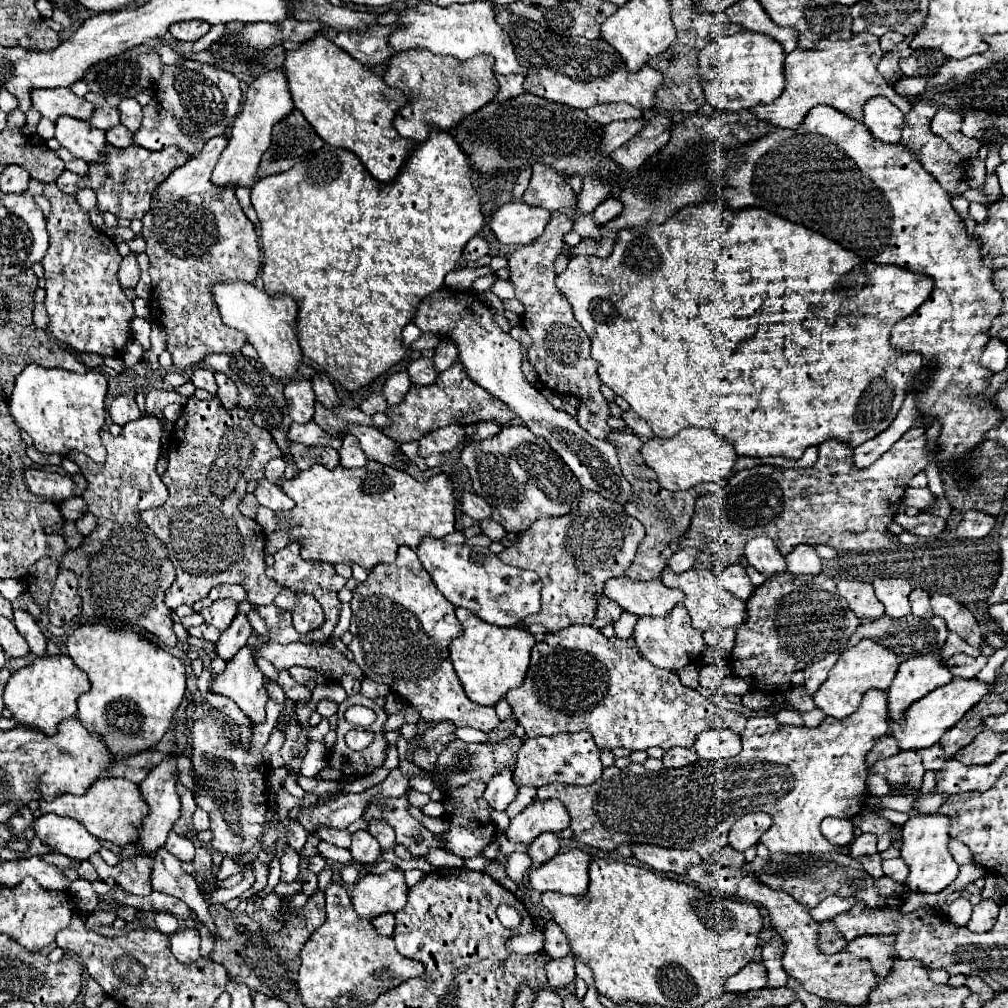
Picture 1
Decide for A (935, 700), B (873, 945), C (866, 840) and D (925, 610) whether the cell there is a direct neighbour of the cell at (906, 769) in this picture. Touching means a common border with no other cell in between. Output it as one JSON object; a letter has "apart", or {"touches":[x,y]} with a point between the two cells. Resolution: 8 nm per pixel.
{"A":{"touches":[909,749]},"B":"apart","C":"apart","D":"apart"}

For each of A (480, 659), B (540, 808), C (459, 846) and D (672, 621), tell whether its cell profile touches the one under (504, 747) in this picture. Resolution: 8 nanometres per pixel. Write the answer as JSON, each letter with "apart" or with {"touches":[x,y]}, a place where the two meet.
{"A":"apart","B":"apart","C":{"touches":[466,783]},"D":"apart"}

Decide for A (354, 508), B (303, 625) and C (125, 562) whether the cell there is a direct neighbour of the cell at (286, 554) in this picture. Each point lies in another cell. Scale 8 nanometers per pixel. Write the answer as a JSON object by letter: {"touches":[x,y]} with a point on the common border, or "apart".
{"A":{"touches":[310,559]},"B":{"touches":[315,600]},"C":"apart"}

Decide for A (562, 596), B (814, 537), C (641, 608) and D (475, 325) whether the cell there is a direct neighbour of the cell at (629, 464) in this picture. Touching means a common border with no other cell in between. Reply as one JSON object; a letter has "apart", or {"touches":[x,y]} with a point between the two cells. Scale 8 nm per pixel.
{"A":{"touches":[641,539]},"B":{"touches":[689,522]},"C":{"touches":[640,580]},"D":{"touches":[621,469]}}

